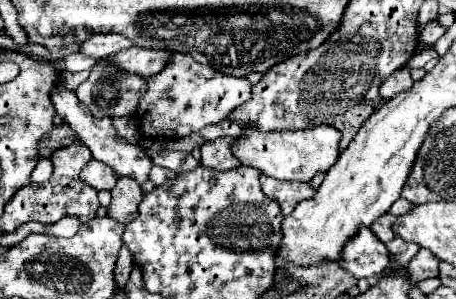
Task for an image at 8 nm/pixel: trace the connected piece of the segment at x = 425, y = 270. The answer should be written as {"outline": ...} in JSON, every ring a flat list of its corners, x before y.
{"outline":[[420,249,416,253,416,257,408,263,410,281,418,283,418,281,428,279,428,277,438,277,438,273,440,273,438,265,440,265,440,259,434,257,434,253,430,253,426,249]]}

